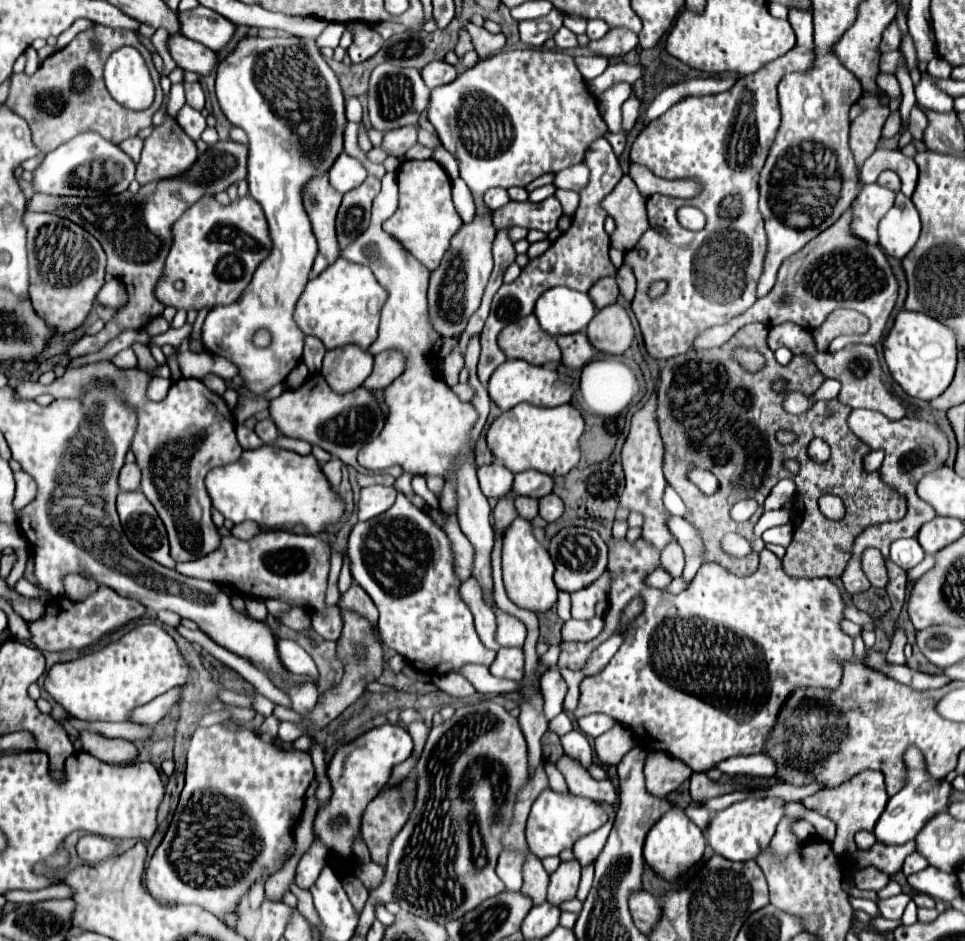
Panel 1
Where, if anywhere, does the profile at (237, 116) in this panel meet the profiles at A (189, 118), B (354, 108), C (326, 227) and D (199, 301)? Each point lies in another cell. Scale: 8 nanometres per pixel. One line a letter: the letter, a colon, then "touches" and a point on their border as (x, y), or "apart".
A: apart
B: touches (344, 111)
C: touches (306, 212)
D: touches (262, 262)

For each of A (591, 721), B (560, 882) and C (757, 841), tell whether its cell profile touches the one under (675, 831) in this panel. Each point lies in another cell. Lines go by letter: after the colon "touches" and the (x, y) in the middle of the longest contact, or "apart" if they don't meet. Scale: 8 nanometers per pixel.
A: apart
B: apart
C: touches (705, 837)

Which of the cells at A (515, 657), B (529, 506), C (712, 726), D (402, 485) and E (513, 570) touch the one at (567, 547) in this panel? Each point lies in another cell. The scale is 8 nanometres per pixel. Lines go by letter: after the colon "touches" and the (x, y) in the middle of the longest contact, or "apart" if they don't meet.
A: apart
B: apart
C: touches (607, 554)
D: apart
E: touches (554, 568)

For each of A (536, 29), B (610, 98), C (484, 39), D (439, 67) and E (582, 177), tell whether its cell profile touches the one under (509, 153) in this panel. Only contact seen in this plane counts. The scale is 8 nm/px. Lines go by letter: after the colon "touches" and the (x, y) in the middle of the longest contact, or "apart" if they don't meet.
A: touches (532, 47)
B: touches (601, 115)
C: touches (493, 53)
D: touches (446, 83)
E: touches (568, 167)

